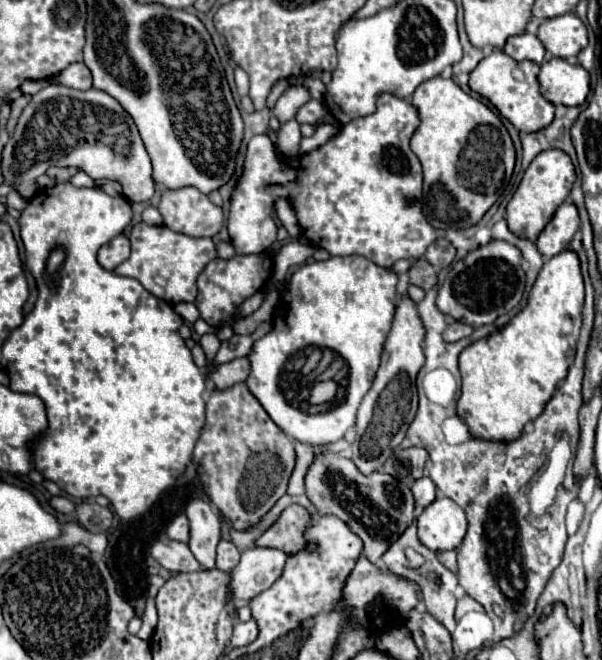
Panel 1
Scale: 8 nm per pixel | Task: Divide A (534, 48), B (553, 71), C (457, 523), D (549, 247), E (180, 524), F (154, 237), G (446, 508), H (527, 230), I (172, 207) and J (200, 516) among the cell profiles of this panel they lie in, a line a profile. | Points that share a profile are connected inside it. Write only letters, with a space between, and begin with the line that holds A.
A
B
C G
D
E
F
H
I
J

